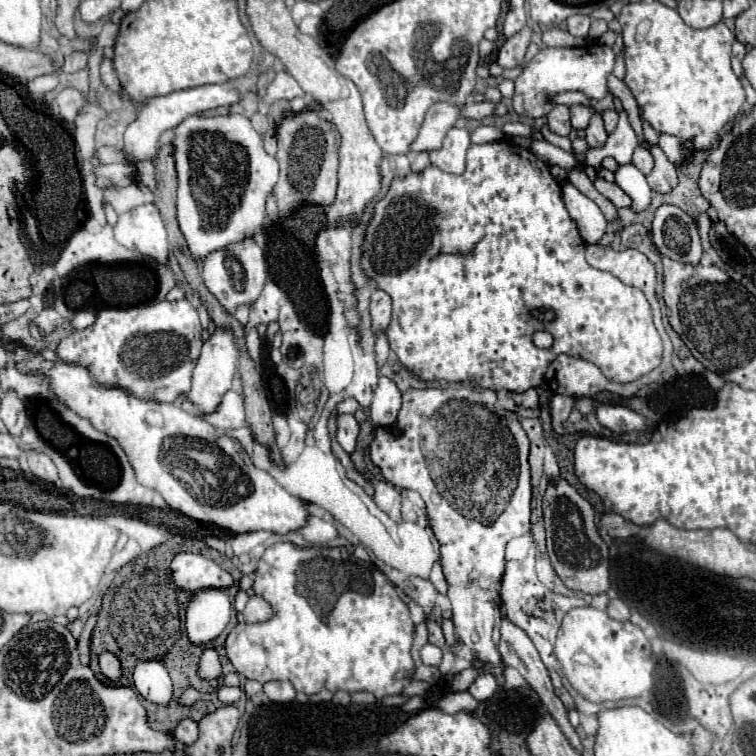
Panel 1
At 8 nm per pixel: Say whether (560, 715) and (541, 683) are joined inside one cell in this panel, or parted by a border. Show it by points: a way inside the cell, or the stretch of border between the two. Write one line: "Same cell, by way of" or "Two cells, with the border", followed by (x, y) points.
Same cell, by way of (553, 708)

